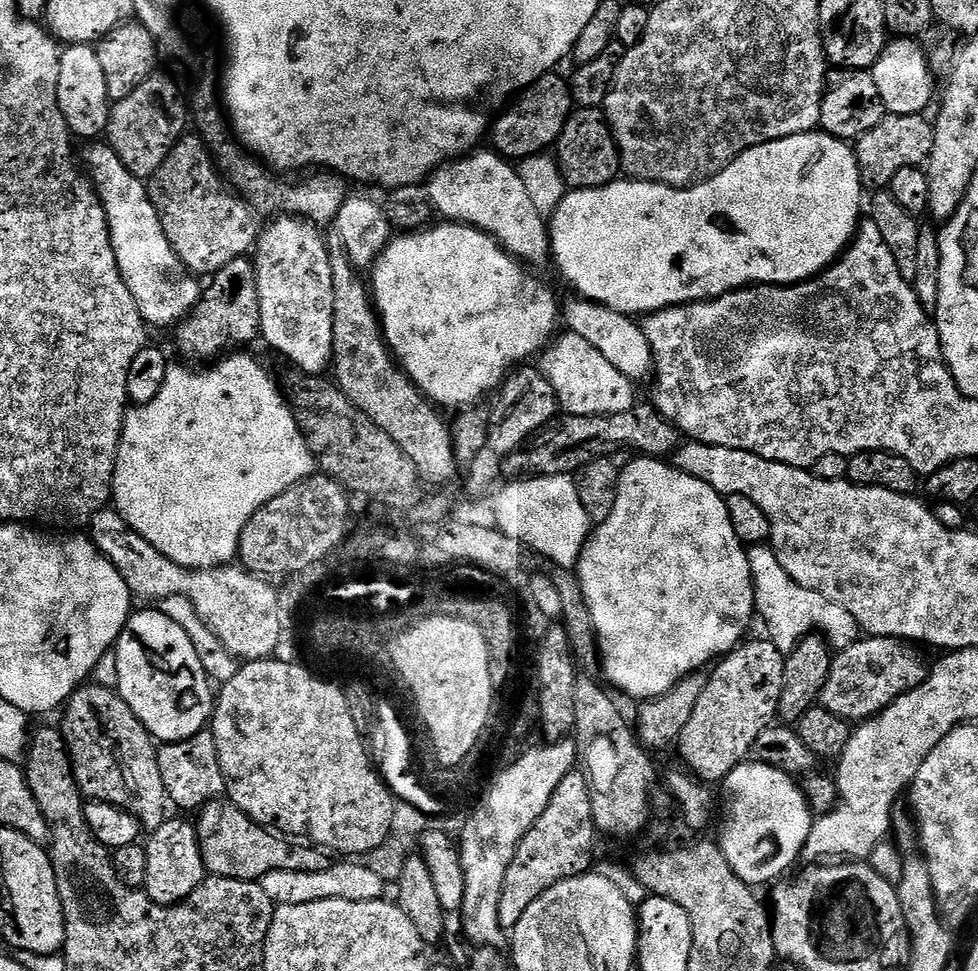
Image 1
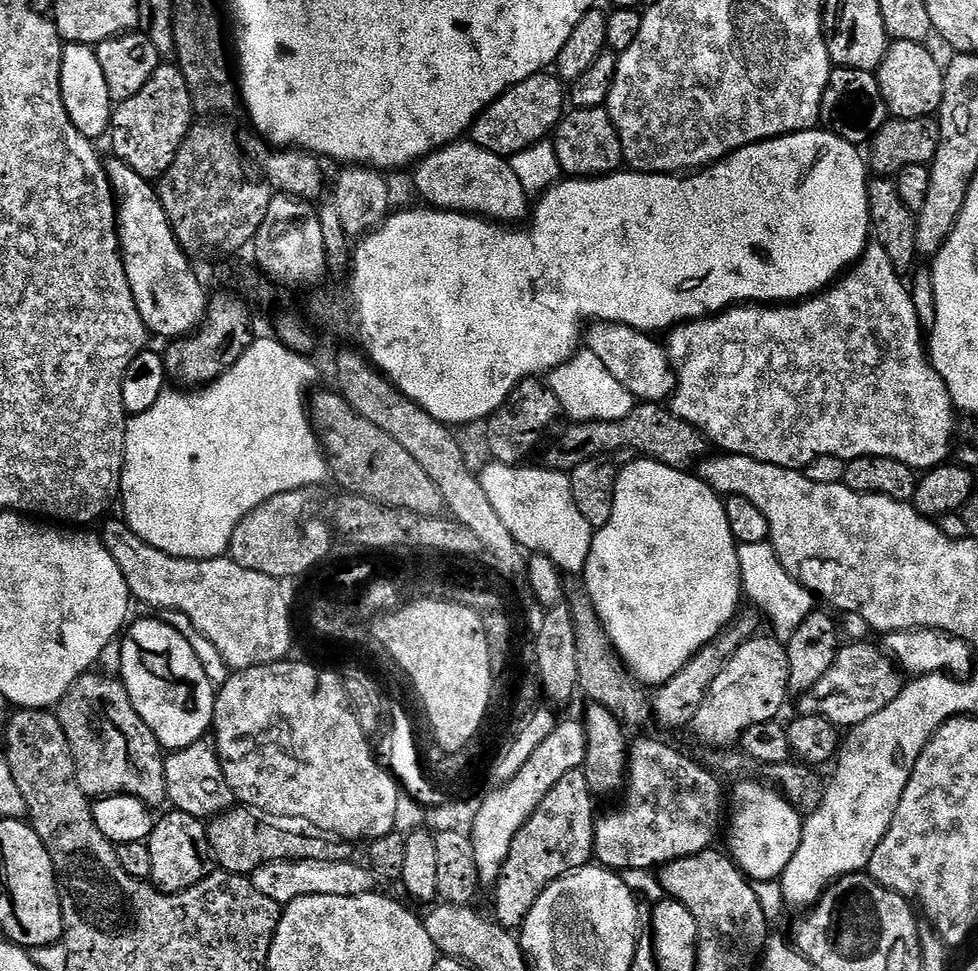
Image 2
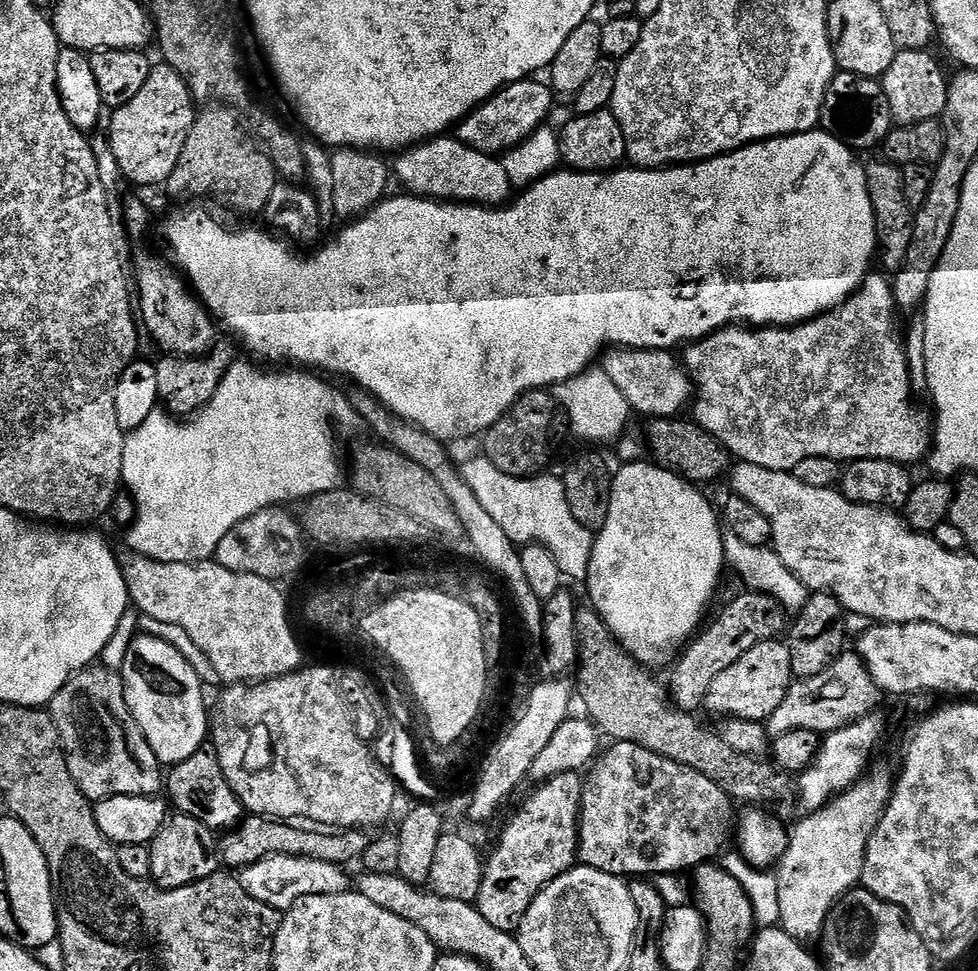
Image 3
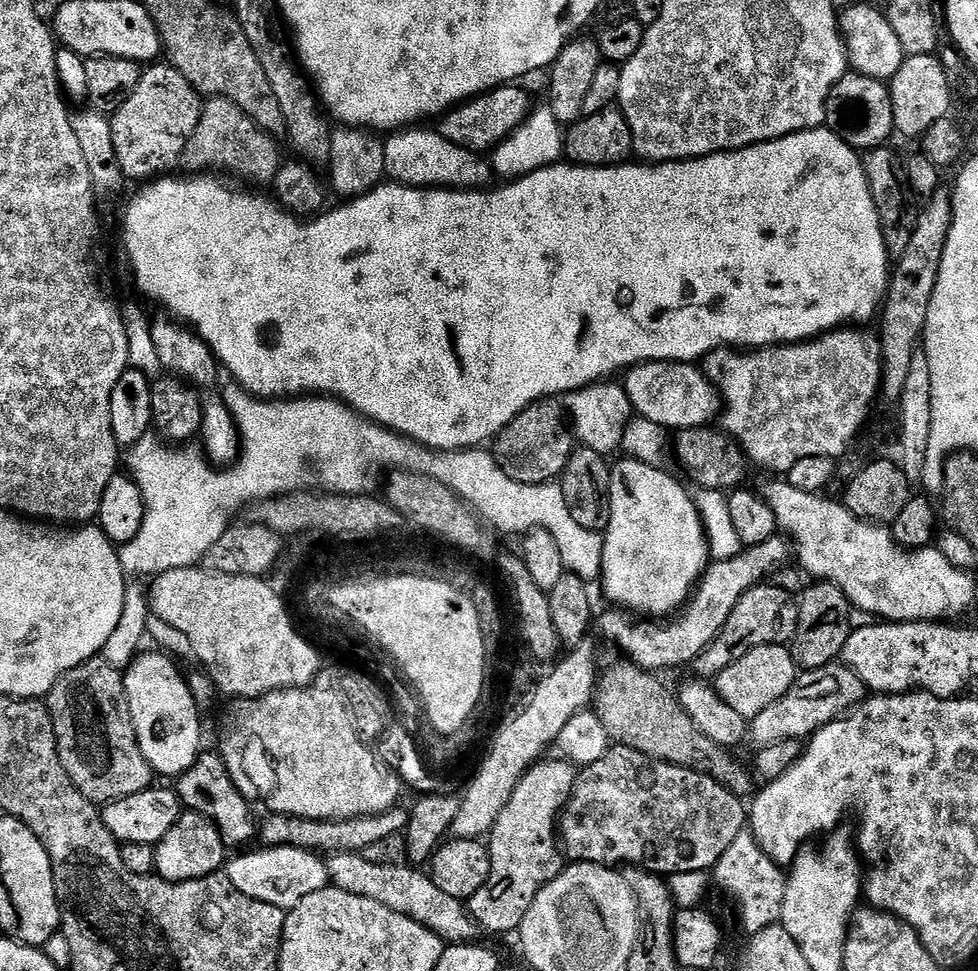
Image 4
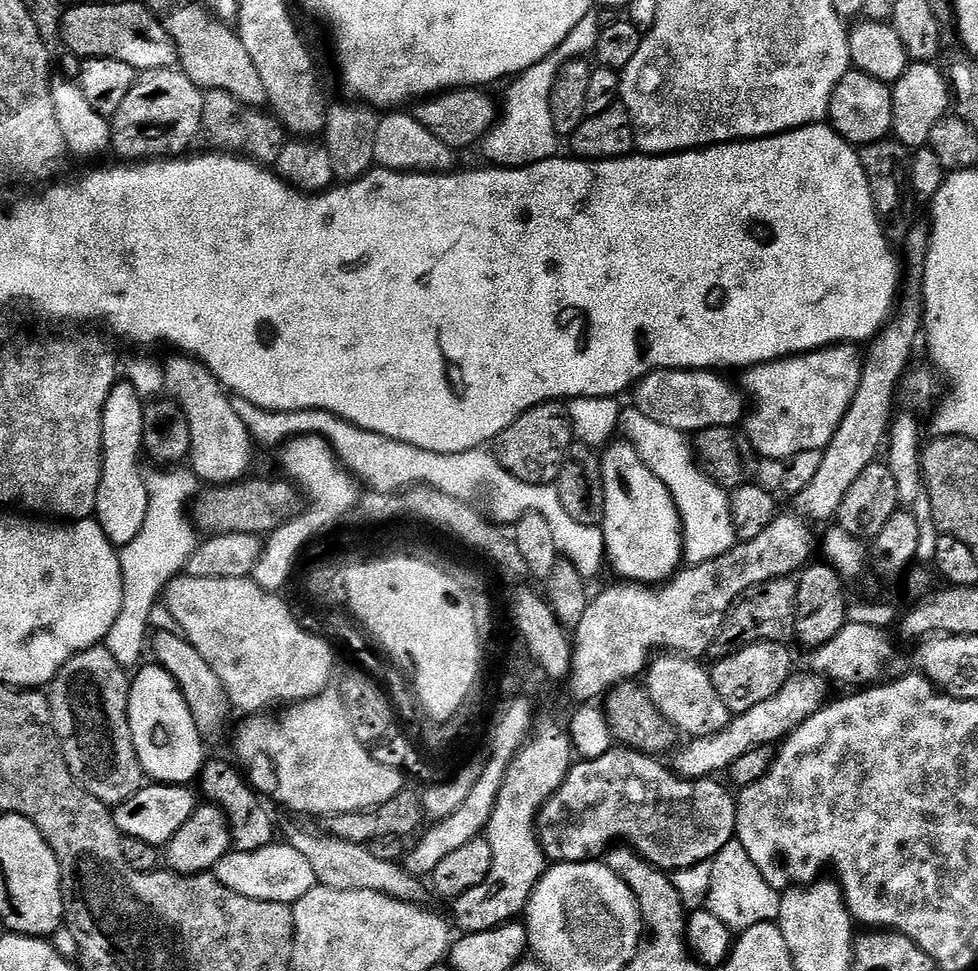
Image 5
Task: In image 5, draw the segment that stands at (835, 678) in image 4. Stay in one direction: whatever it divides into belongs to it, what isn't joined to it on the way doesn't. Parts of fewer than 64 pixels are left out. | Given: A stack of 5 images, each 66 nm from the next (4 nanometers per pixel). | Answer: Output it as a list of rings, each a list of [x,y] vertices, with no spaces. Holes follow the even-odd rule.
[[[811,670],[805,672],[805,676],[799,676],[799,674],[789,676],[782,690],[766,698],[766,702],[758,702],[758,706],[752,707],[751,710],[733,715],[732,721],[718,734],[698,736],[689,739],[685,748],[677,747],[676,757],[672,762],[670,761],[675,773],[686,779],[712,778],[718,774],[715,772],[727,773],[728,767],[738,758],[742,758],[746,750],[779,745],[794,729],[802,726],[802,722],[809,720],[819,708],[829,703],[829,681]]]

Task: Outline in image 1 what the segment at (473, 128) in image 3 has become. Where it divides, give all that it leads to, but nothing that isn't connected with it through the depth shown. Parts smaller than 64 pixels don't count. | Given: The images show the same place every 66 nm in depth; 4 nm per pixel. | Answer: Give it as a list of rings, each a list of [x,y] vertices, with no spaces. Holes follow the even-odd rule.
[[[551,72],[540,76],[497,115],[490,128],[490,137],[492,136],[493,144],[491,147],[500,156],[519,162],[527,156],[539,155],[555,145],[574,108],[567,81],[557,74]]]

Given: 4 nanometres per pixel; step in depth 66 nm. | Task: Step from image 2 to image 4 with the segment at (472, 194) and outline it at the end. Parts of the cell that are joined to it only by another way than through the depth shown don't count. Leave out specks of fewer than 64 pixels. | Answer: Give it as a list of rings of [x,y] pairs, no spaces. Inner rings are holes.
[[[410,126],[399,129],[386,138],[385,175],[393,182],[414,188],[480,188],[487,187],[493,179],[491,165],[477,153],[468,151],[442,137],[435,129]]]

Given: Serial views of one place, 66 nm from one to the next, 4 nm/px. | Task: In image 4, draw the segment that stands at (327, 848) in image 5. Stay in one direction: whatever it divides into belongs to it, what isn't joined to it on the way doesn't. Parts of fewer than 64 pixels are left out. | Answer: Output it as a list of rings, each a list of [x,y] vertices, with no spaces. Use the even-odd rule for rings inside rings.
[[[359,852],[329,855],[326,865],[331,887],[346,894],[358,894],[358,898],[370,898],[370,902],[378,902],[398,914],[406,914],[406,918],[414,918],[414,922],[426,926],[448,944],[470,944],[477,939],[478,925],[469,914],[465,901],[434,886],[427,871],[404,862],[379,864],[376,860],[367,860],[368,858]]]

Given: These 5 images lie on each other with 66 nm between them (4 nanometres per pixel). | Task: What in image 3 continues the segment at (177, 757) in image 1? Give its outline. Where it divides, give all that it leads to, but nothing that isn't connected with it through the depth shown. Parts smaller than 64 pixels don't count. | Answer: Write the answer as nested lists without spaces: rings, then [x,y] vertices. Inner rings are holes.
[[[201,750],[190,754],[182,762],[171,765],[166,772],[166,793],[171,807],[181,816],[198,818],[207,828],[213,830],[231,830],[244,819],[246,809],[244,803],[234,794],[230,782],[226,782],[226,774],[222,774],[222,766],[218,762],[215,751]]]

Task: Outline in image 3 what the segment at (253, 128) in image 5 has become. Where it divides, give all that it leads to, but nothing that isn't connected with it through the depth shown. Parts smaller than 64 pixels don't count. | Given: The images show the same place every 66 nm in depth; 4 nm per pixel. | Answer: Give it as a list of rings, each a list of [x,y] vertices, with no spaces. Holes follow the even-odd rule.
[[[208,106],[197,115],[190,134],[186,134],[182,158],[178,158],[174,174],[170,174],[166,191],[172,196],[217,196],[236,212],[260,214],[270,202],[277,183],[274,162],[246,131],[241,117],[230,108]]]

